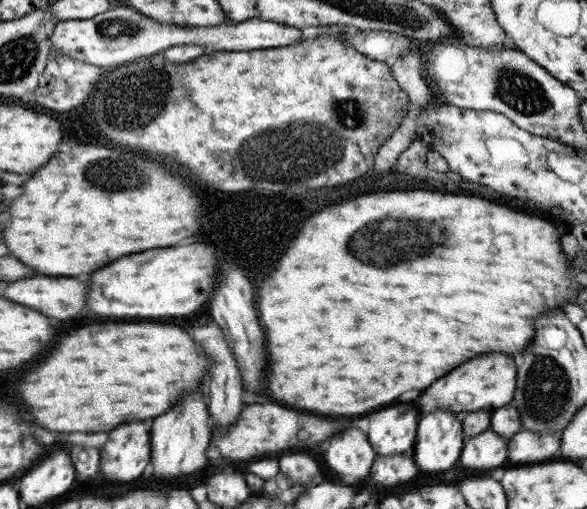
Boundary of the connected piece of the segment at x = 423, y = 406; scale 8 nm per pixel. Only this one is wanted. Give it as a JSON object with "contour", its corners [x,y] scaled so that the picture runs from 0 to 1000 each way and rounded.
{"contour":[[[828,694],[821,701],[801,705],[797,713],[784,717],[770,733],[756,737],[753,745],[739,749],[716,784],[709,788],[707,800],[719,815],[722,807],[743,807],[744,804],[761,804],[782,815],[794,815],[801,807],[830,807],[838,811],[852,800],[859,800],[874,788],[881,756],[881,705],[862,701],[855,694]]]}

